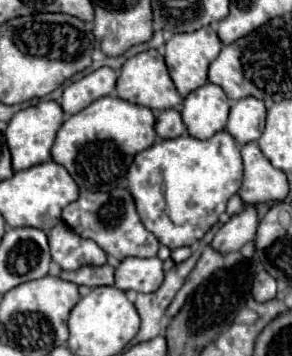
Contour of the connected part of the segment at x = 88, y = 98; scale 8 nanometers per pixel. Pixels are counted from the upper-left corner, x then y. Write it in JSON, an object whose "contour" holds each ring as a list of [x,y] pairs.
{"contour":[[[100,67],[96,71],[92,71],[90,75],[70,83],[64,89],[62,95],[62,109],[66,115],[74,115],[78,111],[82,111],[84,107],[88,107],[92,101],[114,93],[116,87],[116,71],[110,67]]]}

